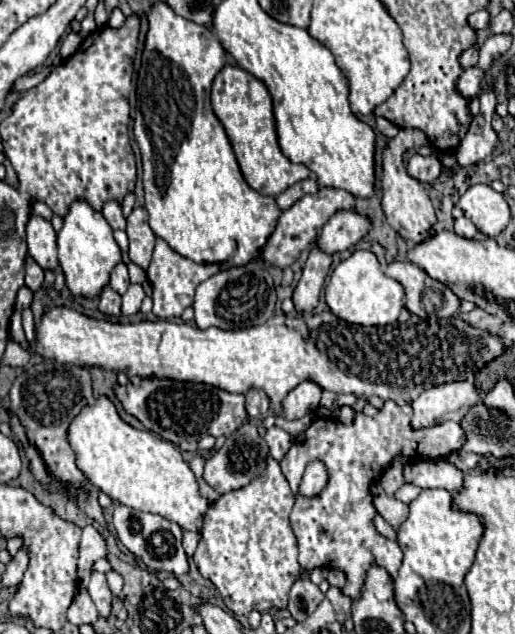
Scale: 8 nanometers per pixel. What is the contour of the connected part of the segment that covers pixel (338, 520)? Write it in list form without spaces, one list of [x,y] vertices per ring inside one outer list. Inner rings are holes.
[[[387,400],[373,418],[357,412],[351,426],[331,418],[319,418],[301,434],[301,438],[295,440],[291,450],[281,460],[281,470],[293,490],[299,488],[309,462],[321,460],[325,464],[329,472],[327,486],[319,492],[319,496],[303,496],[295,500],[291,510],[291,526],[299,544],[299,564],[307,570],[315,566],[341,570],[347,578],[343,594],[347,594],[351,600],[361,596],[361,588],[371,566],[385,568],[391,580],[395,580],[397,568],[403,560],[399,544],[381,536],[373,524],[377,510],[373,506],[371,484],[383,476],[397,456],[405,458],[407,462],[441,460],[465,444],[465,430],[459,424],[443,422],[433,428],[415,430],[411,426],[411,416],[413,410],[409,404],[397,406],[393,400]]]

